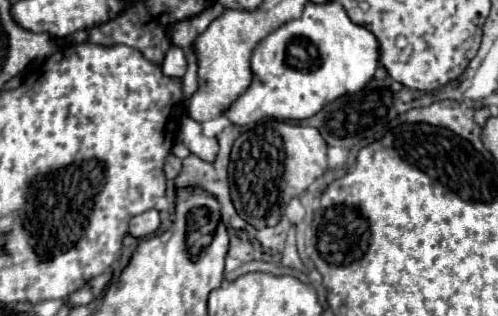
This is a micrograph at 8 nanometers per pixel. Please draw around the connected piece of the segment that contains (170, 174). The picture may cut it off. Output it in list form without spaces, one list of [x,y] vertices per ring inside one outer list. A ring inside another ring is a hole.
[[[171,153],[171,155],[165,159],[165,163],[163,163],[163,173],[165,173],[167,179],[175,179],[179,171],[181,171],[181,159],[177,159],[177,157]]]

